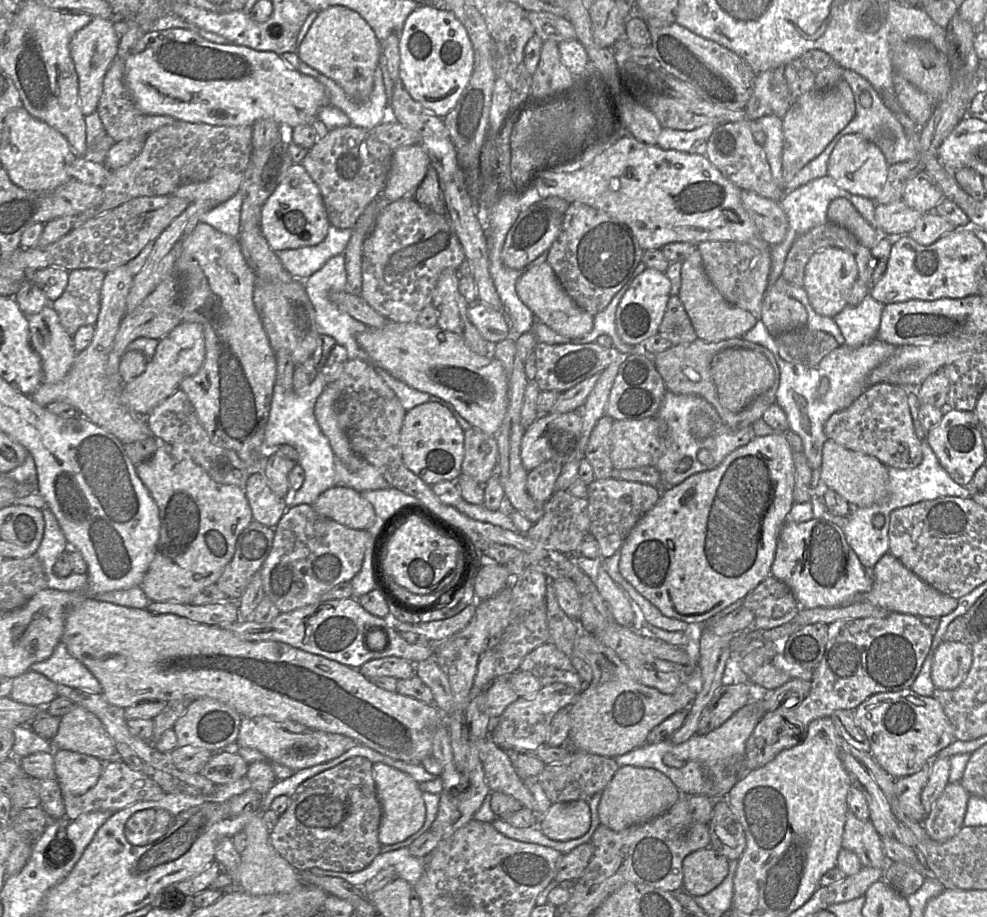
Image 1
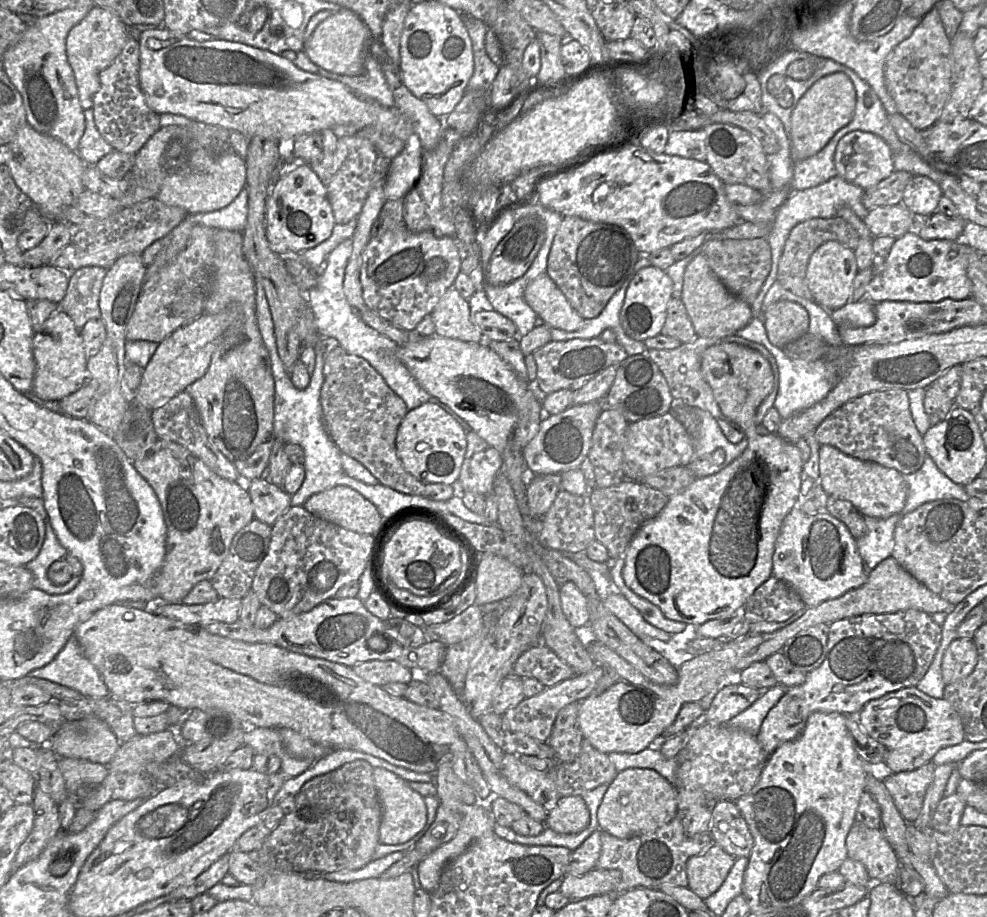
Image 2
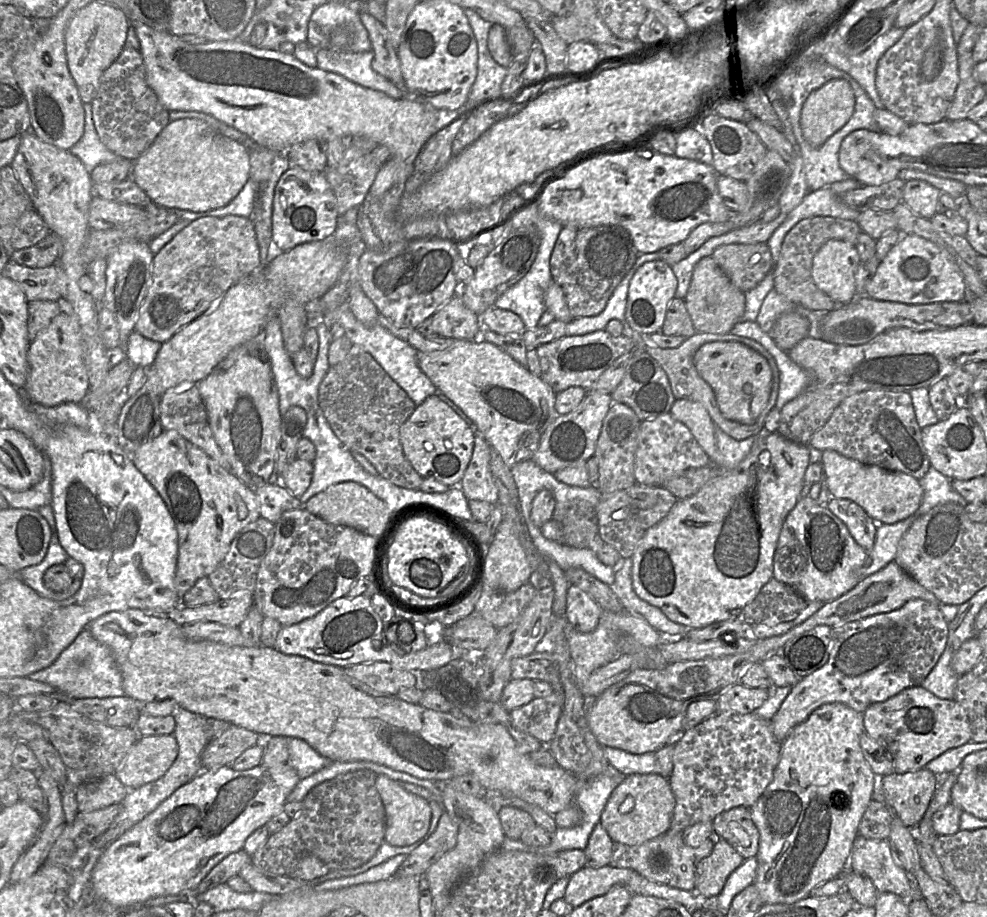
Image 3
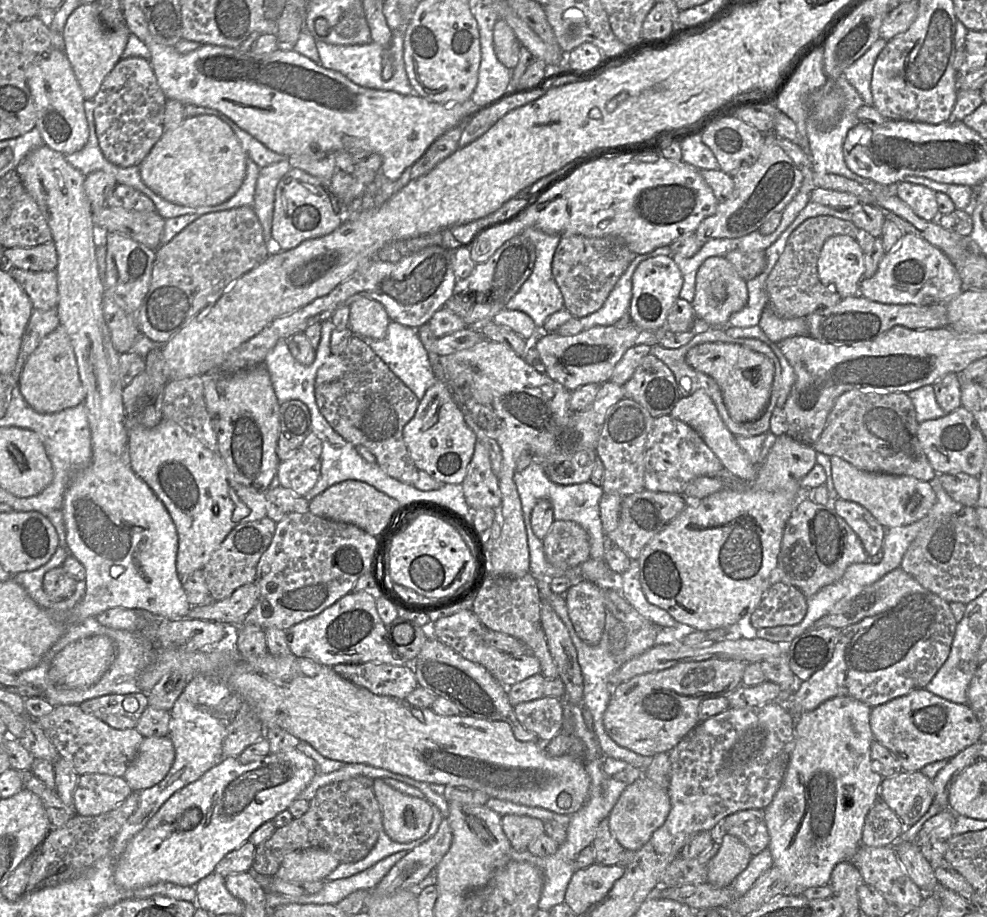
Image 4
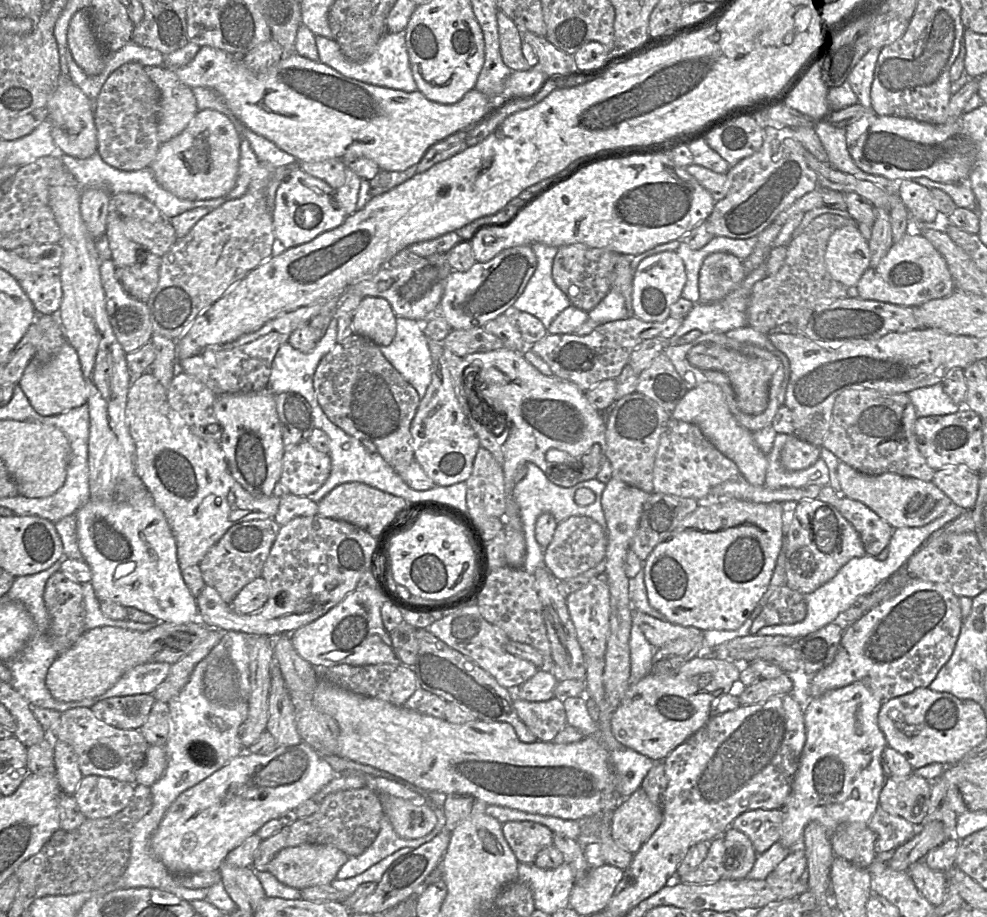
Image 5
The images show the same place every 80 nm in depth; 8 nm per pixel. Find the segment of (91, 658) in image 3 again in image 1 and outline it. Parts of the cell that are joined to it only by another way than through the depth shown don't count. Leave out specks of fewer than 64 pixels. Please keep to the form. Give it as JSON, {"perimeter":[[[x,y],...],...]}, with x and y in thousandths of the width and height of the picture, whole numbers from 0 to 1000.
{"perimeter":[[[63,700],[56,706],[50,718],[33,724],[31,731],[45,736],[58,747],[93,757],[103,756],[100,743],[81,721],[70,713]]]}

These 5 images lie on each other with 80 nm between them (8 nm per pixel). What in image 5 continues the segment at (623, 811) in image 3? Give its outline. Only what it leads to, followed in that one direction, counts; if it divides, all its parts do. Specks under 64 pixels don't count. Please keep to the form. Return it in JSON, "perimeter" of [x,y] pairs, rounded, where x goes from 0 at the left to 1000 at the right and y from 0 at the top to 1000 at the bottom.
{"perimeter":[[[648,858],[623,881],[620,913],[628,924],[642,931],[659,915],[671,894],[671,880],[662,877]]]}

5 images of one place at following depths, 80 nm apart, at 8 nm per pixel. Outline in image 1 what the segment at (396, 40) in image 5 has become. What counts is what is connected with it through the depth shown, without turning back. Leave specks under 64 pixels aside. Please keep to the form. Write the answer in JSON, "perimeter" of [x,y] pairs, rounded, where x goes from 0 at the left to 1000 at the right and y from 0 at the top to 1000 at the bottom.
{"perimeter":[[[384,72],[379,80],[378,98],[369,111],[354,107],[339,88],[327,81],[324,81],[321,87],[328,94],[333,113],[350,123],[358,137],[376,142],[388,134],[393,109]]]}

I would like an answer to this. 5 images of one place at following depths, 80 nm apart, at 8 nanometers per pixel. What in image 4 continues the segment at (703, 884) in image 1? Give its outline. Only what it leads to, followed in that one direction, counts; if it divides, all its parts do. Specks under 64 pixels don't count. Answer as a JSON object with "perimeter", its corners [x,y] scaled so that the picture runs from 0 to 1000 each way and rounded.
{"perimeter":[[[733,909],[729,925],[716,944],[716,962],[724,967],[738,967],[758,944],[762,931],[745,912]]]}

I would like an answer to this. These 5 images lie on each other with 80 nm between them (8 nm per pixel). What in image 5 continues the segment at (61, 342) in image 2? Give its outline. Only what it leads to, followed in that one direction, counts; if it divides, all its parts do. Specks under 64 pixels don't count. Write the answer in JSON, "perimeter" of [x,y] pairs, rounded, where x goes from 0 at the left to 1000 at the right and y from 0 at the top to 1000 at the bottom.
{"perimeter":[[[69,372],[63,376],[58,386],[50,395],[41,397],[39,394],[32,391],[25,401],[18,420],[22,423],[32,444],[43,454],[66,450],[88,439],[90,434],[90,424],[84,410],[79,386]]]}

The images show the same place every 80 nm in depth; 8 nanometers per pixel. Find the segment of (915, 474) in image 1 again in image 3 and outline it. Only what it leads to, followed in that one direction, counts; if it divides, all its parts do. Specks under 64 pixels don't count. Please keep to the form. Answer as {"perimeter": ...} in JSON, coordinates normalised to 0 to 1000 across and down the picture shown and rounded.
{"perimeter":[[[944,508],[937,519],[931,522],[931,528],[935,533],[935,542],[932,553],[926,559],[927,566],[954,549],[966,547],[975,553],[981,550],[981,547],[966,533],[964,523]]]}

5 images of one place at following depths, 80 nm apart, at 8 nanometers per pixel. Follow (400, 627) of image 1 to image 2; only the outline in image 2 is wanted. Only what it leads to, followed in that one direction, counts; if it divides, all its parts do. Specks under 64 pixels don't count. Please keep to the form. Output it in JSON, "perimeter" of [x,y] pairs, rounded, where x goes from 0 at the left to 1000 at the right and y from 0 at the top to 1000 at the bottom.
{"perimeter":[[[481,658],[453,678],[426,685],[429,686],[433,699],[445,699],[454,706],[480,694],[489,682],[487,661]]]}

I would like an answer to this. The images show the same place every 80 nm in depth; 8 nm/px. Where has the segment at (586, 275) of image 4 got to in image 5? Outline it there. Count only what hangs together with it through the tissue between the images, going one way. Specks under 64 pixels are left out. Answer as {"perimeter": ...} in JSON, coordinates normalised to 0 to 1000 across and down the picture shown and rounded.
{"perimeter":[[[591,266],[569,268],[565,270],[560,286],[561,308],[581,334],[598,340],[621,313],[621,298],[627,278],[620,273],[599,270]]]}

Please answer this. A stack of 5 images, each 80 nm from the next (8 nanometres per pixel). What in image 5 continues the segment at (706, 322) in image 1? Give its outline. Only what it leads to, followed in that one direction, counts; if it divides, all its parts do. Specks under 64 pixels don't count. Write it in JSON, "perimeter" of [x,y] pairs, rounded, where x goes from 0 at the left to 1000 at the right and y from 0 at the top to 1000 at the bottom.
{"perimeter":[[[725,275],[717,278],[708,296],[707,330],[730,327],[748,314],[756,301],[753,285],[743,277]]]}

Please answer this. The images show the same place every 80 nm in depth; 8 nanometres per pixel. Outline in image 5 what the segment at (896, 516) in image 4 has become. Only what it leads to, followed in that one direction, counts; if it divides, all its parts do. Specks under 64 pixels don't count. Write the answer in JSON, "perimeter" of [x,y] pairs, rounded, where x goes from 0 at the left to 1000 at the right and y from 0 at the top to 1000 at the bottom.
{"perimeter":[[[853,503],[848,509],[848,520],[853,541],[875,549],[898,568],[905,579],[913,575],[936,574],[952,564],[965,549],[965,545],[944,525],[935,525],[907,516],[878,518]]]}

